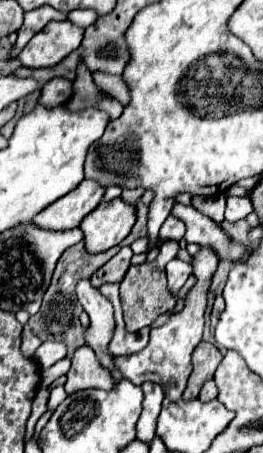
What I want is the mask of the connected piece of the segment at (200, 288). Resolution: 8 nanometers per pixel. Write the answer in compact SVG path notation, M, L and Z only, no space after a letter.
M204 249L194 257L194 275L196 275L196 285L188 291L188 299L186 305L180 313L176 313L166 325L152 329L150 335L150 343L134 353L134 355L126 355L126 357L114 357L114 365L118 365L118 371L128 377L132 383L142 385L144 381L151 381L162 385L164 395L174 401L180 399L184 389L186 389L186 381L190 377L192 371L192 363L190 363L190 355L194 351L194 347L202 341L202 329L204 329L204 309L206 309L206 293L212 281L212 275L218 267L218 257L214 251Z

